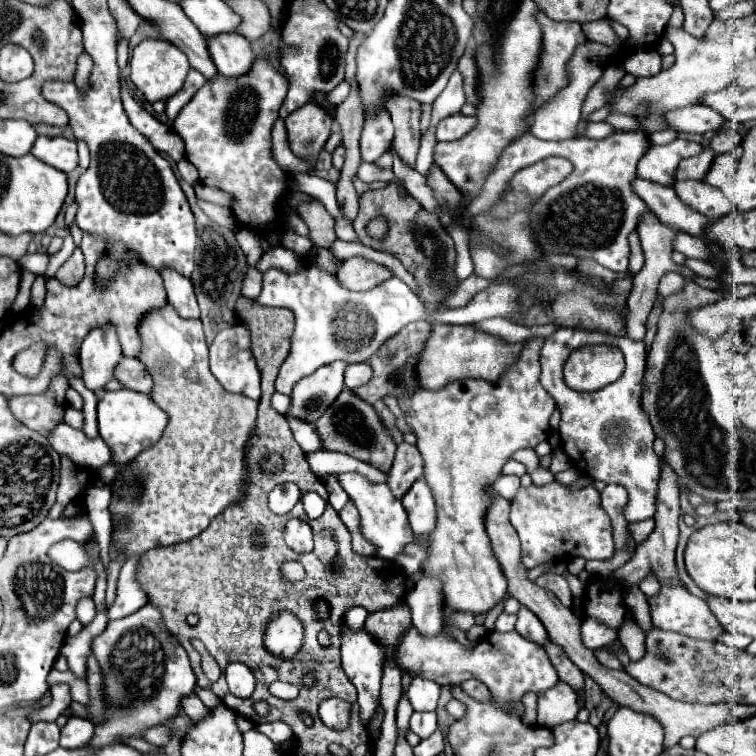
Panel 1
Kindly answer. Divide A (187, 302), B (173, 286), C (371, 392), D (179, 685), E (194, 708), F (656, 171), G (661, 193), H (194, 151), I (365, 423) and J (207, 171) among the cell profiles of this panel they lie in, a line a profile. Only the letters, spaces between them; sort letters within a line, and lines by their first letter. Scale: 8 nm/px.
A B
C
D
E
F
G
H J
I

